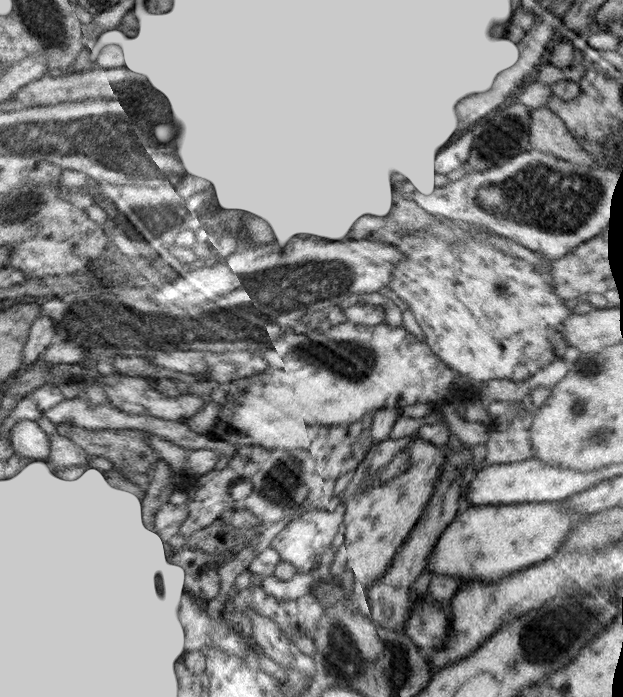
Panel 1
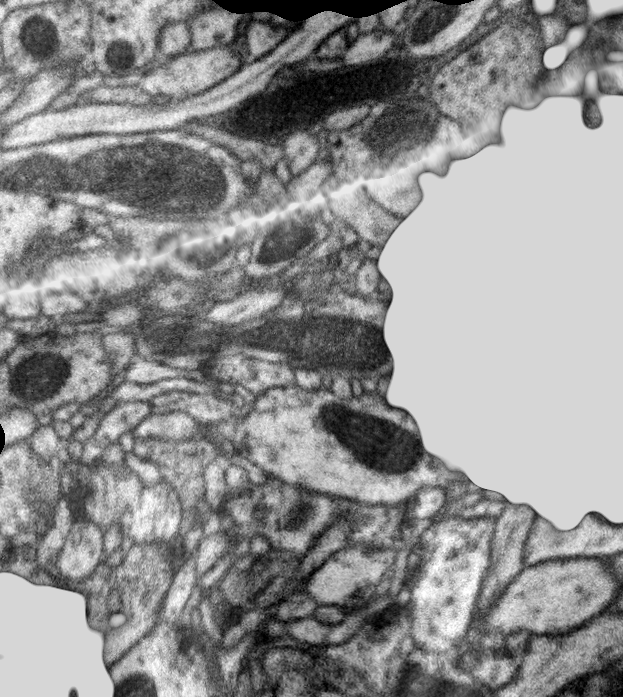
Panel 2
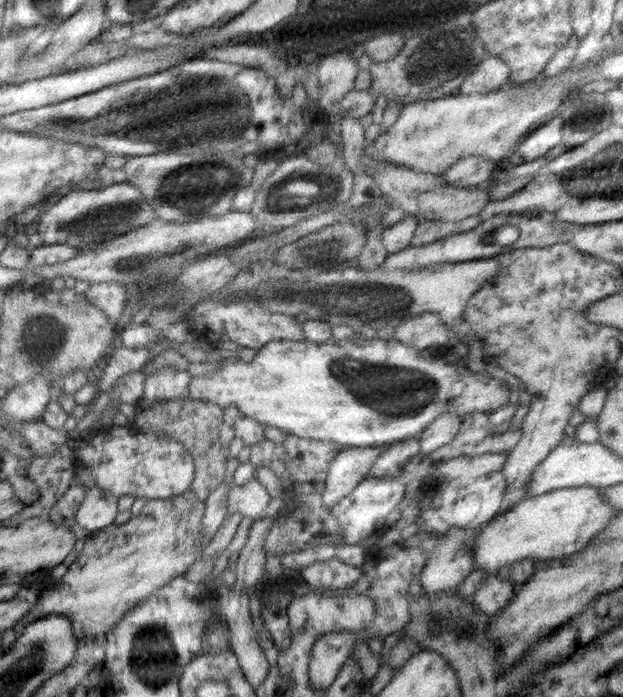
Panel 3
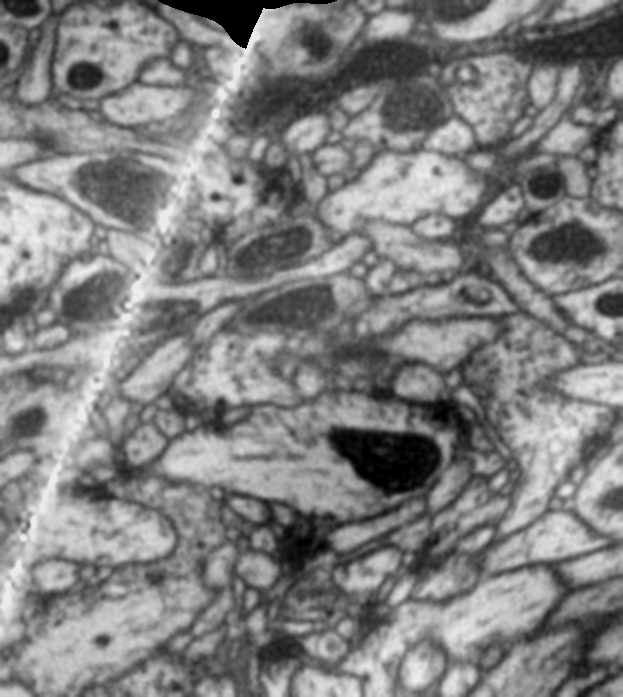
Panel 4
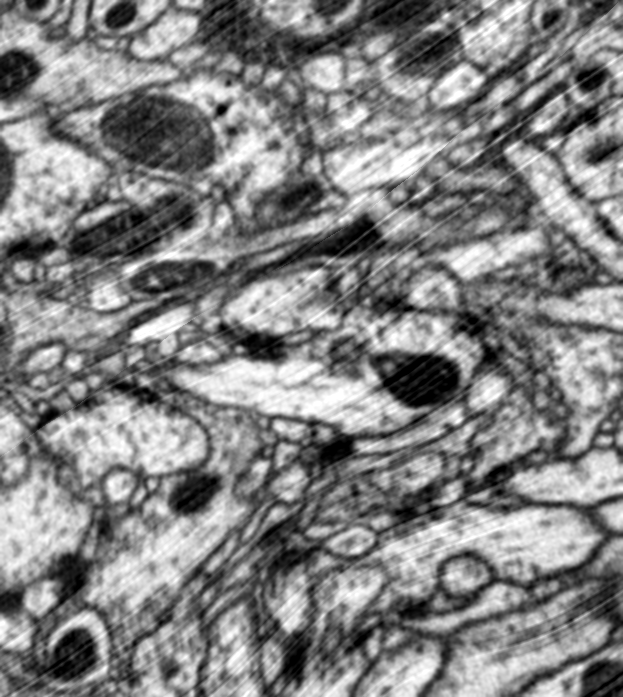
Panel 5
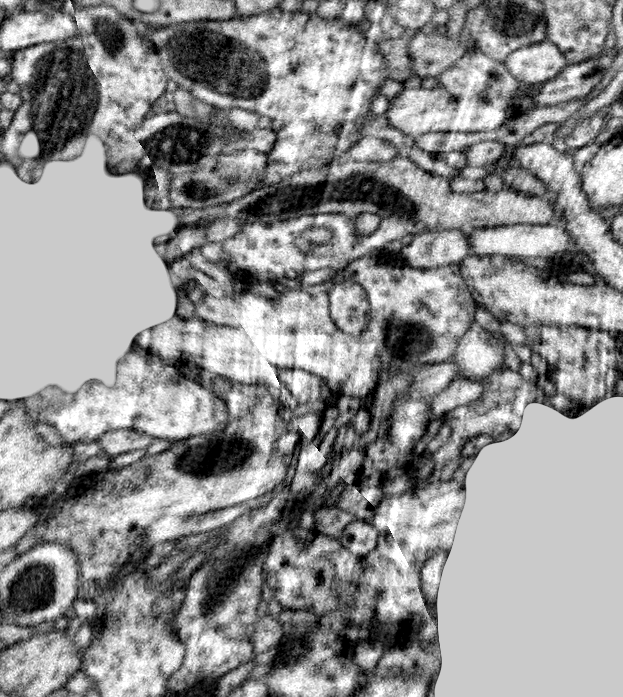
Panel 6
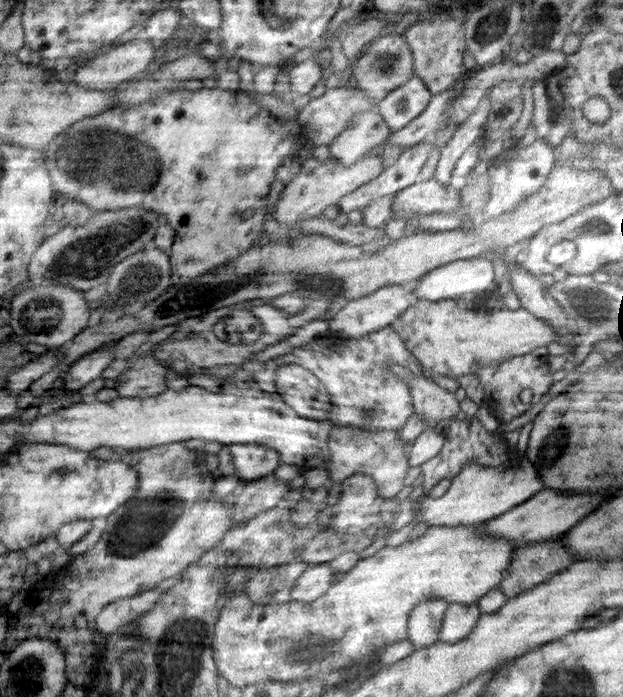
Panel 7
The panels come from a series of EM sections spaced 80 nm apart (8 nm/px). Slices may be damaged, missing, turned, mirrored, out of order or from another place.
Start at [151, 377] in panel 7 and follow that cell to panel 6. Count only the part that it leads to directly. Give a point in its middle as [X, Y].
[214, 310]

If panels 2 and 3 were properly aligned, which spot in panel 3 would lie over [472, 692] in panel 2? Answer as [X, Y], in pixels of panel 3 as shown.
[480, 615]

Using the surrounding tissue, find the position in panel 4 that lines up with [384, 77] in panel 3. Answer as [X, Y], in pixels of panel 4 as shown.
[350, 133]

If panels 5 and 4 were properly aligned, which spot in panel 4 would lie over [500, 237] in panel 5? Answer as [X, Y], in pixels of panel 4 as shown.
[473, 321]

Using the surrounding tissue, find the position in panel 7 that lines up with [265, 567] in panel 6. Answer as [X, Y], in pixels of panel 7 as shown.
[209, 648]

